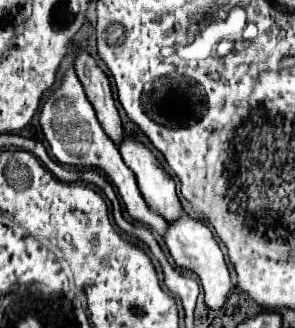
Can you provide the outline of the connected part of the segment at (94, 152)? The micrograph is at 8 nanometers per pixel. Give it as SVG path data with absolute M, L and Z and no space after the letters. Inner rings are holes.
M73 67L67 69L65 79L61 81L61 85L57 89L53 89L53 93L47 97L47 101L45 101L43 109L41 109L39 123L41 123L45 139L51 145L53 157L61 165L101 169L113 181L113 185L117 187L129 217L133 221L139 221L141 225L147 225L149 229L157 231L161 237L165 237L167 221L161 221L161 217L157 217L157 213L153 213L149 209L149 205L145 205L145 199L141 197L141 193L137 189L137 181L135 181L131 169L125 167L117 147L113 145L113 141L105 135L103 127L99 125L99 121L97 121L97 117L93 113L93 105L89 105L85 93L83 93L83 85L81 85L81 81L77 81L77 75L75 75Z

